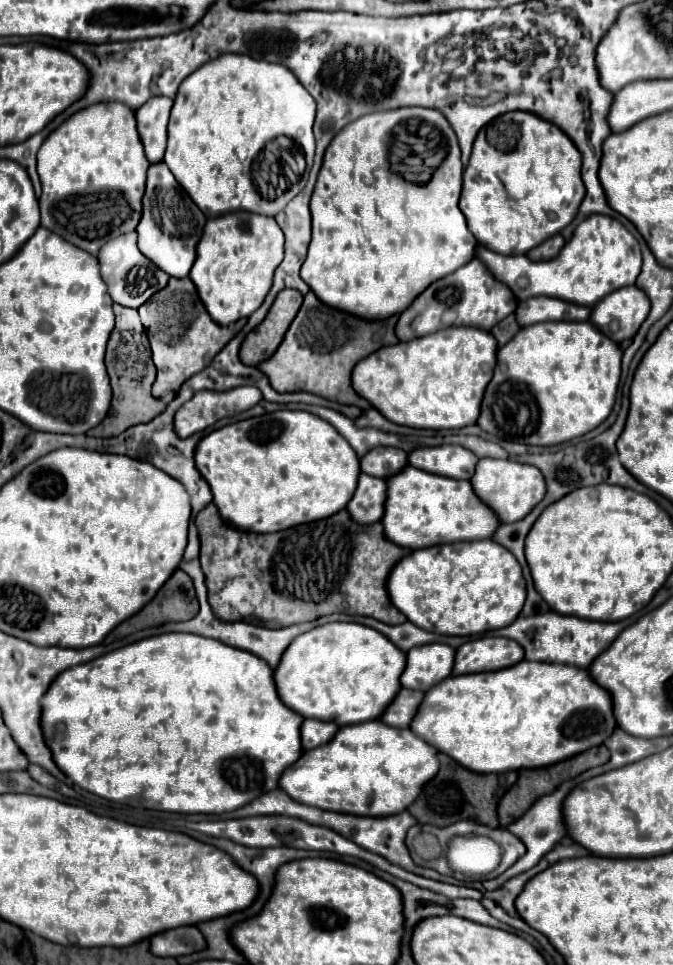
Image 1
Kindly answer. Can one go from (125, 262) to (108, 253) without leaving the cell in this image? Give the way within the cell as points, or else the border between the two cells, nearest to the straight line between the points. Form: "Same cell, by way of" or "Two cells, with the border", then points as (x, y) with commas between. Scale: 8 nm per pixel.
Same cell, by way of (124, 263)

